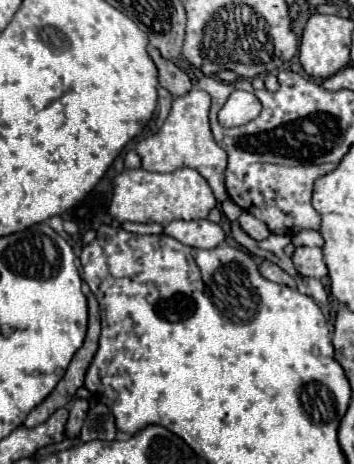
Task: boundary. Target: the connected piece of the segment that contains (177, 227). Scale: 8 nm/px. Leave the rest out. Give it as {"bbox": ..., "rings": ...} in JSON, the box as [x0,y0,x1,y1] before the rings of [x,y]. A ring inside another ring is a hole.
{"bbox":[164,219,224,249],"rings":[[[198,219],[198,221],[172,221],[164,233],[168,237],[178,239],[184,245],[198,247],[198,249],[212,249],[224,241],[224,231],[220,225]]]}

